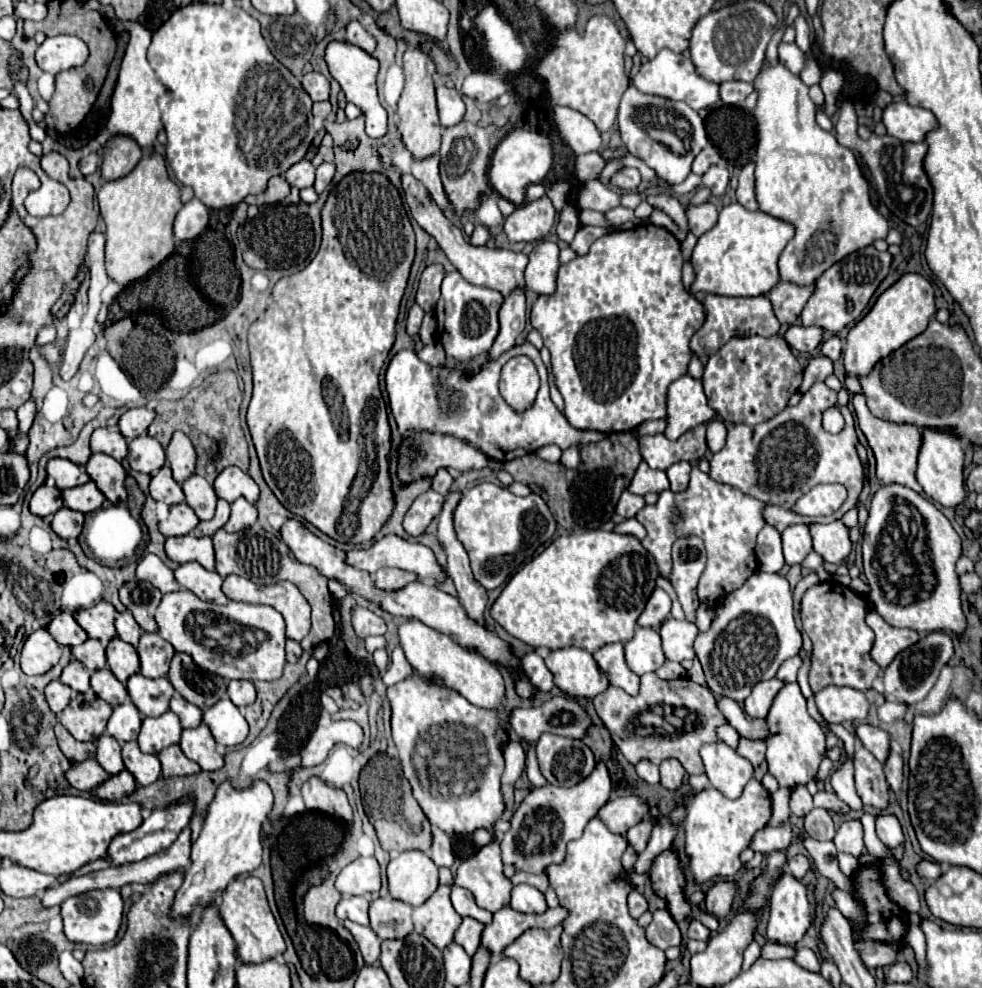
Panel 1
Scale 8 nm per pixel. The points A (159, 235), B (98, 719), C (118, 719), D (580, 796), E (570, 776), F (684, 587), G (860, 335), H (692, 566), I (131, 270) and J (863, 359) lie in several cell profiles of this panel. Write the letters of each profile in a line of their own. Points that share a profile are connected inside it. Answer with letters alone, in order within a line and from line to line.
A I
B
C
D
E
F H
G J

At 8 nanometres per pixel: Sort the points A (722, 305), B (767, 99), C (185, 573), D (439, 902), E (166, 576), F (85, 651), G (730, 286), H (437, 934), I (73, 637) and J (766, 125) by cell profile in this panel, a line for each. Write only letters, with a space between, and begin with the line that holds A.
A
B J
C
D H
E
F
G
I

